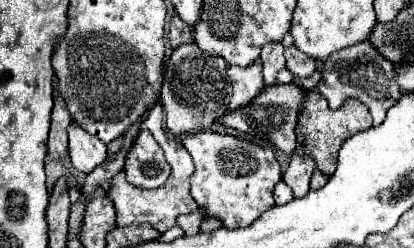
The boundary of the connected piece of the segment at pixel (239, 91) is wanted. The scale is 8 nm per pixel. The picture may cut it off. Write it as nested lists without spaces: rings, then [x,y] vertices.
[[[255,61],[253,65],[245,69],[229,67],[227,75],[233,85],[233,97],[229,103],[229,111],[243,109],[243,105],[249,105],[251,97],[257,97],[257,93],[261,93],[261,87],[265,87],[263,75],[261,75],[261,61]]]

